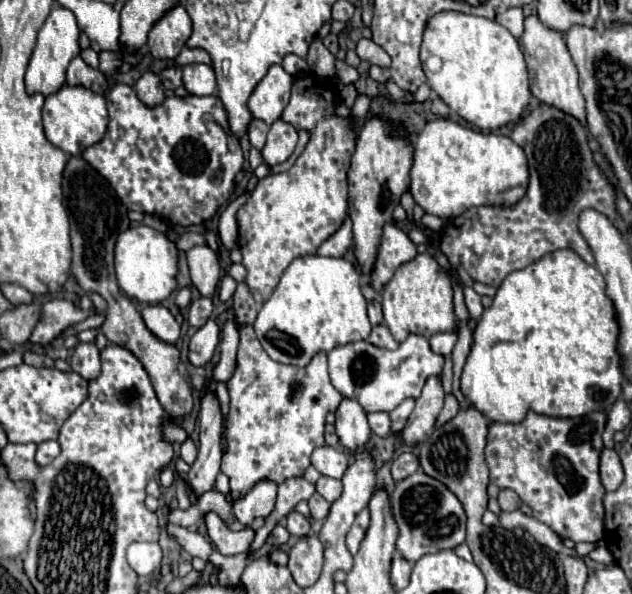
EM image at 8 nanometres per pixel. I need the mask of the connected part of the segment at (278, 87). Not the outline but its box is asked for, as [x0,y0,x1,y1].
[248,65,292,125]

